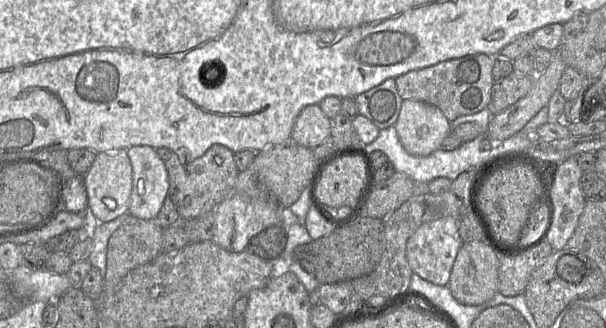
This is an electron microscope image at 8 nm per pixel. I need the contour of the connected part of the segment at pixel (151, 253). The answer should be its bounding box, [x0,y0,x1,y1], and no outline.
[104,214,163,293]

